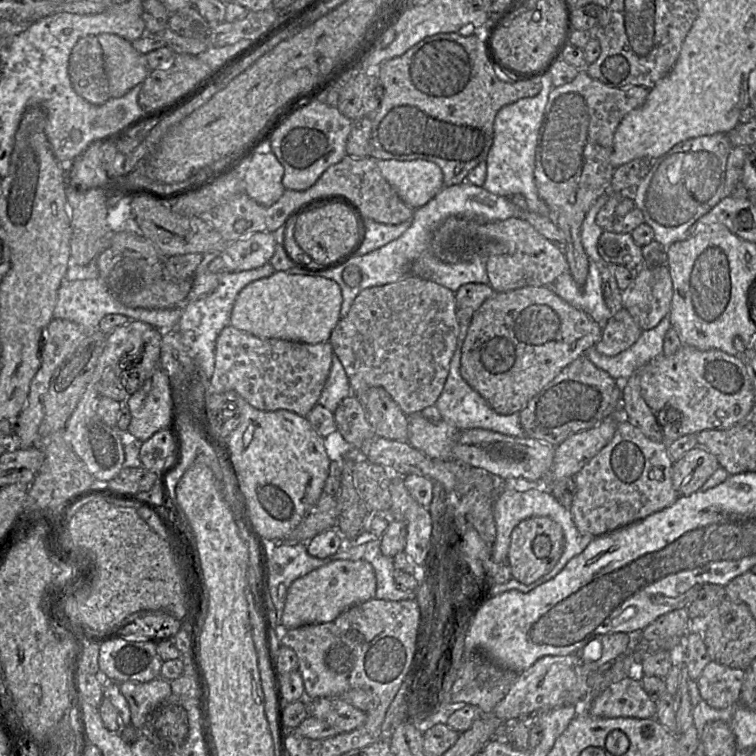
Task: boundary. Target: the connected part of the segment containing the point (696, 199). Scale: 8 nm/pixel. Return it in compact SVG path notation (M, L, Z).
M716 133L682 141L663 156L652 159L652 167L637 186L633 201L635 207L642 211L644 223L653 229L655 241L667 248L674 242L686 239L689 228L700 217L731 195L735 184L729 180L725 185L725 174L728 155L733 148L726 133Z

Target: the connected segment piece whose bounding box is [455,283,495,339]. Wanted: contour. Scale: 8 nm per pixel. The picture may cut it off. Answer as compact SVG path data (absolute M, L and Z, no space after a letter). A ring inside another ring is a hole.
M477 283L465 284L455 292L456 316L460 325L460 333L465 333L464 339L466 337L466 333L468 331L468 327L471 323L474 313L486 300L491 298L494 294L495 291L490 287L489 284L487 285Z

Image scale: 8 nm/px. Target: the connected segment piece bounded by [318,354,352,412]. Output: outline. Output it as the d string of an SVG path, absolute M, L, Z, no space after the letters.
M333 354L331 369L319 397L318 404L334 412L339 403L351 394L350 382L344 367L338 357Z

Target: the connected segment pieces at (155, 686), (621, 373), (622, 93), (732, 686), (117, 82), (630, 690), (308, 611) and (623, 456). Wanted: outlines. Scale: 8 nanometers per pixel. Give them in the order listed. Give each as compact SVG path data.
M160 676L143 683L120 682L119 689L130 708L130 723L137 729L141 729L148 714L172 694L170 682Z
M667 315L654 328L642 331L638 340L631 347L615 356L599 353L596 345L588 348L583 355L616 381L623 382L636 369L663 353L664 336L670 327L671 321Z
M579 70L578 75L575 77L573 81L560 87L554 87L549 94L542 125L538 133L534 179L535 179L535 184L536 184L536 188L537 188L540 199L549 207L551 211L550 216L545 216L545 217L552 218L552 220L556 223L556 225L564 234L566 244L567 244L565 255L569 264L569 272L572 278L574 279L574 281L576 282L576 284L579 286L583 286L585 284L586 278L588 275L588 268L589 268L589 258L586 255L586 252L583 248L582 241L581 241L581 227L582 227L582 223L584 221L585 215L590 209L590 207L593 205L593 203L602 194L610 190L610 184L611 184L612 176L615 170L615 168L612 165L610 165L610 156L612 154L615 131L618 125L620 124L620 122L622 121L622 119L629 112L640 107L645 102L649 91L650 89L647 89L641 86L632 86L632 87L626 87L626 88L609 87L601 83L600 81L588 76L585 70Z
M710 661L697 679L701 697L715 709L735 707L739 702L745 670Z
M108 33L98 35L97 39L103 51L111 98L123 97L152 71L146 57L137 52L130 41Z
M639 672L629 675L597 694L590 713L601 718L655 718L656 702L643 689L640 676Z
M334 560L297 578L289 587L281 625L285 630L335 620L347 608L375 598L377 580L366 560Z
M620 419L612 440L573 477L576 494L570 512L578 531L599 537L673 505L679 497L672 483L673 463L667 442L653 441L628 420Z

